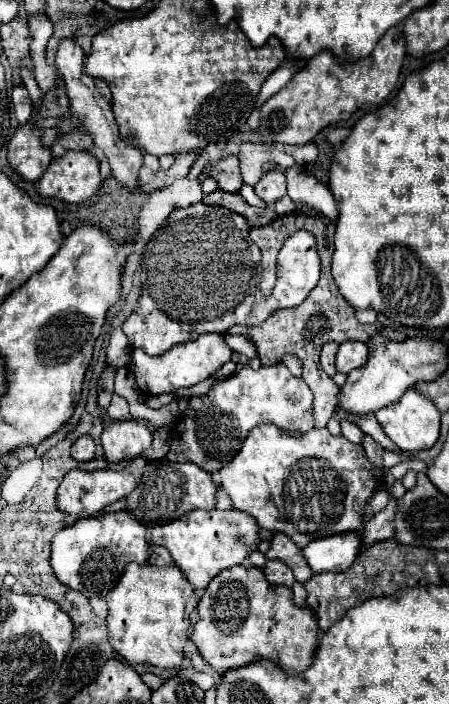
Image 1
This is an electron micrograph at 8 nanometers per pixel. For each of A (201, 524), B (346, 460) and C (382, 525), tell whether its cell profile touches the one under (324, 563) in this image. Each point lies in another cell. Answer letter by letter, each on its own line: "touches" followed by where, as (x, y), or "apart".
A: apart
B: touches (331, 536)
C: touches (359, 541)

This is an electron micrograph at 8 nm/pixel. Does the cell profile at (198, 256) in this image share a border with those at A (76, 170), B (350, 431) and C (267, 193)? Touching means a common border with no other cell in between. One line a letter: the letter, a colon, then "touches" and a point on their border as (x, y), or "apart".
A: apart
B: apart
C: apart

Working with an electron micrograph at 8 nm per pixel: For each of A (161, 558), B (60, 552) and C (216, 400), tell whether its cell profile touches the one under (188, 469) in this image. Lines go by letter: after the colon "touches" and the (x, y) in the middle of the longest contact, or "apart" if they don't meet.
A: apart
B: touches (137, 519)
C: touches (191, 462)

